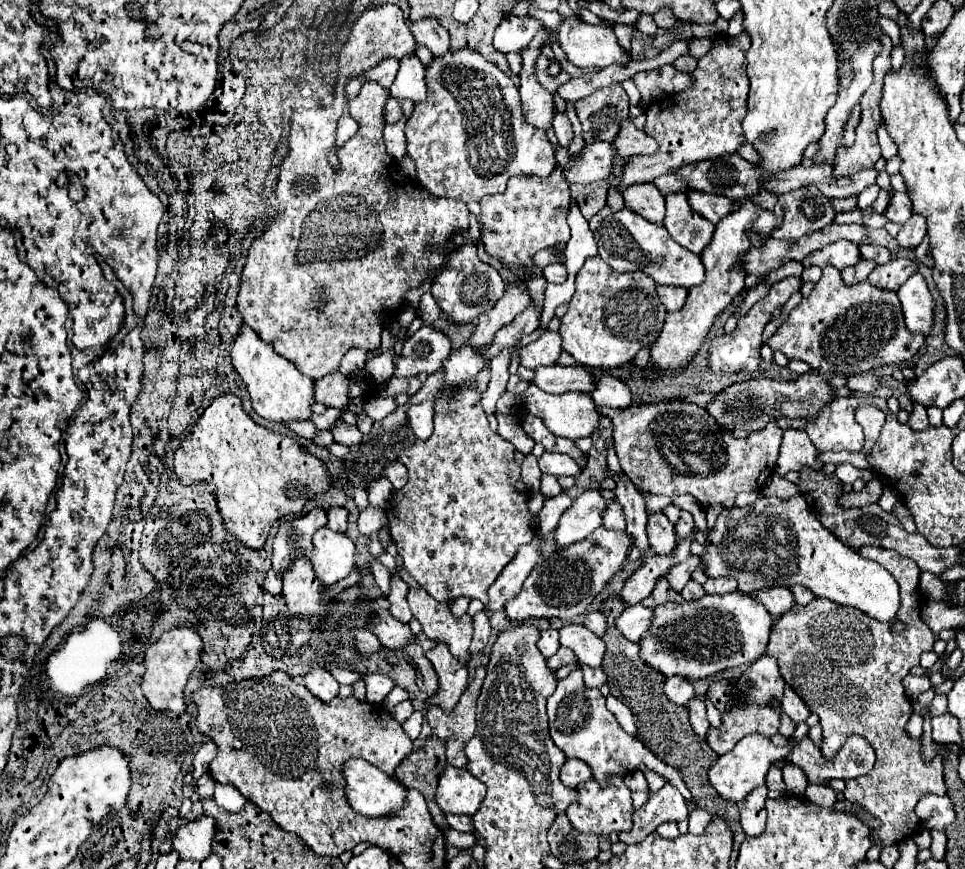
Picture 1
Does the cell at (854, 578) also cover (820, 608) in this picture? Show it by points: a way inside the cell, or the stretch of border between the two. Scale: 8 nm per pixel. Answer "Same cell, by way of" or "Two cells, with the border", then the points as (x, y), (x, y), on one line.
Two cells, with the border (816, 597), (831, 600), (840, 606), (856, 607), (856, 610), (861, 610), (869, 617), (877, 619), (877, 621), (892, 624)

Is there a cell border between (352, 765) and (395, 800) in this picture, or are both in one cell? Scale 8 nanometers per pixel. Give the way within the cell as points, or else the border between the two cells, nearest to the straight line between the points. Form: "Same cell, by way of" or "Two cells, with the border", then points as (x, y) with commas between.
Same cell, by way of (388, 789)

